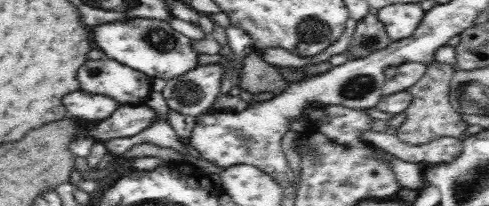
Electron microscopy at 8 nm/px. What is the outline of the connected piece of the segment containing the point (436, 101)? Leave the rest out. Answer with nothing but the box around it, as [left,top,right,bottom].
[396,62,473,144]

